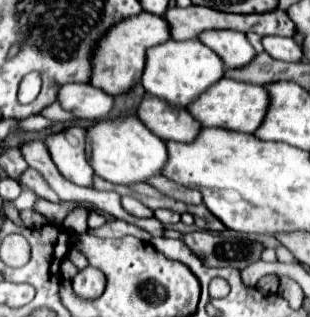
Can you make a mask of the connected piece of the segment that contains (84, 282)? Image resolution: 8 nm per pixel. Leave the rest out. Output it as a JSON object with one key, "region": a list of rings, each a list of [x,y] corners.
{"region":[[[87,266],[83,270],[77,272],[77,276],[71,280],[73,284],[73,292],[81,298],[87,298],[87,300],[93,300],[97,296],[103,294],[105,290],[105,274],[93,266]]]}

